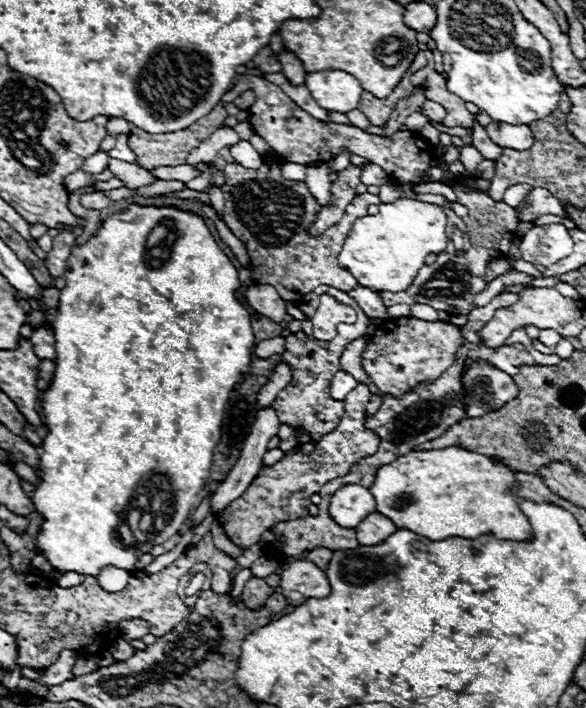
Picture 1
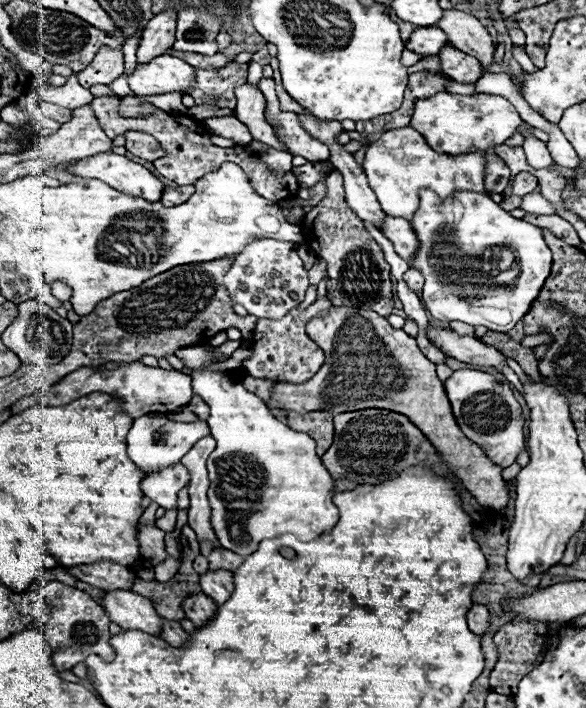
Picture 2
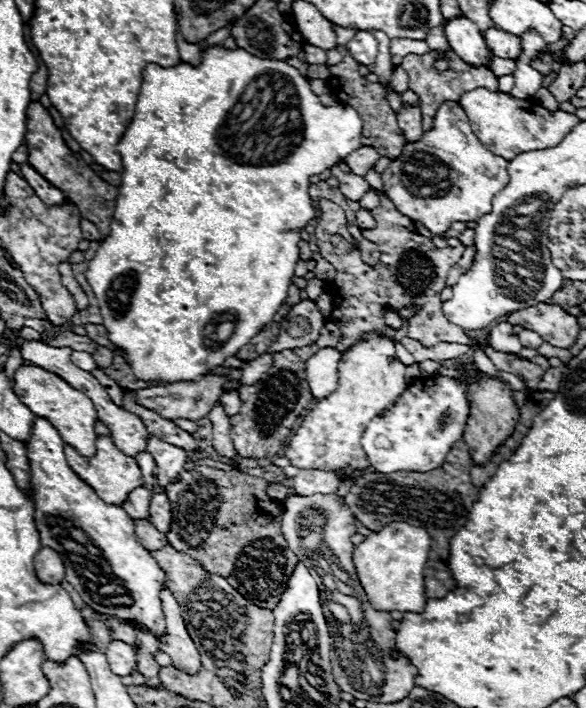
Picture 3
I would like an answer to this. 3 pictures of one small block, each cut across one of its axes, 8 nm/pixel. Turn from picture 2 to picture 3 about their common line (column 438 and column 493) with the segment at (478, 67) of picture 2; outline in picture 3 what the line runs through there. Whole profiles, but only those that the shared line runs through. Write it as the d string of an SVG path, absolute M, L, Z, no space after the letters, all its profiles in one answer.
M454 18L446 20L446 38L450 38L452 50L470 66L490 68L494 54L490 52L482 32L472 20Z

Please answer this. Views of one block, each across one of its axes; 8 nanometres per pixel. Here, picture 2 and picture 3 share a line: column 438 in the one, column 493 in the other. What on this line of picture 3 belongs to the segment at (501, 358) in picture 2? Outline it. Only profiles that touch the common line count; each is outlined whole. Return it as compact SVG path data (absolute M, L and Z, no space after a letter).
M498 322L488 336L488 344L498 350L498 352L508 352L508 354L518 354L522 350L522 344L518 336L514 334L514 326L506 322Z

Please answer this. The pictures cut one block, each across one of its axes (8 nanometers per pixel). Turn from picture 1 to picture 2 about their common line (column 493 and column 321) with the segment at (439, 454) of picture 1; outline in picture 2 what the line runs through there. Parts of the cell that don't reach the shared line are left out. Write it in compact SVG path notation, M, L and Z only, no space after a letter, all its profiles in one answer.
M186 346L178 350L176 356L182 358L188 368L196 368L196 372L190 374L194 394L202 396L202 400L210 406L210 418L206 422L218 446L208 460L208 474L210 474L208 502L212 508L210 524L216 532L220 546L230 548L240 556L248 556L250 552L256 552L262 538L296 534L302 540L312 540L328 532L338 522L338 508L332 502L334 478L322 464L320 456L316 454L316 442L308 434L294 432L278 418L274 418L266 408L264 400L246 392L242 384L232 382L228 372L198 370L200 366L216 362L214 354L208 352L206 346Z

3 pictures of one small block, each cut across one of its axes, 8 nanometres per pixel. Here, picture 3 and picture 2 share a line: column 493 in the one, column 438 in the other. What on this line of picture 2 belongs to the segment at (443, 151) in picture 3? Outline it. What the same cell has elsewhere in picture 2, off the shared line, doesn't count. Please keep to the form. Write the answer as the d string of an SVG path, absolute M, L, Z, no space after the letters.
M412 126L394 128L384 132L374 144L366 148L364 172L368 184L374 190L382 210L388 216L398 216L412 220L414 212L420 206L420 188L430 188L440 200L454 198L458 192L486 192L486 154L484 152L466 152L466 154L438 154L428 144L426 138L416 132Z

